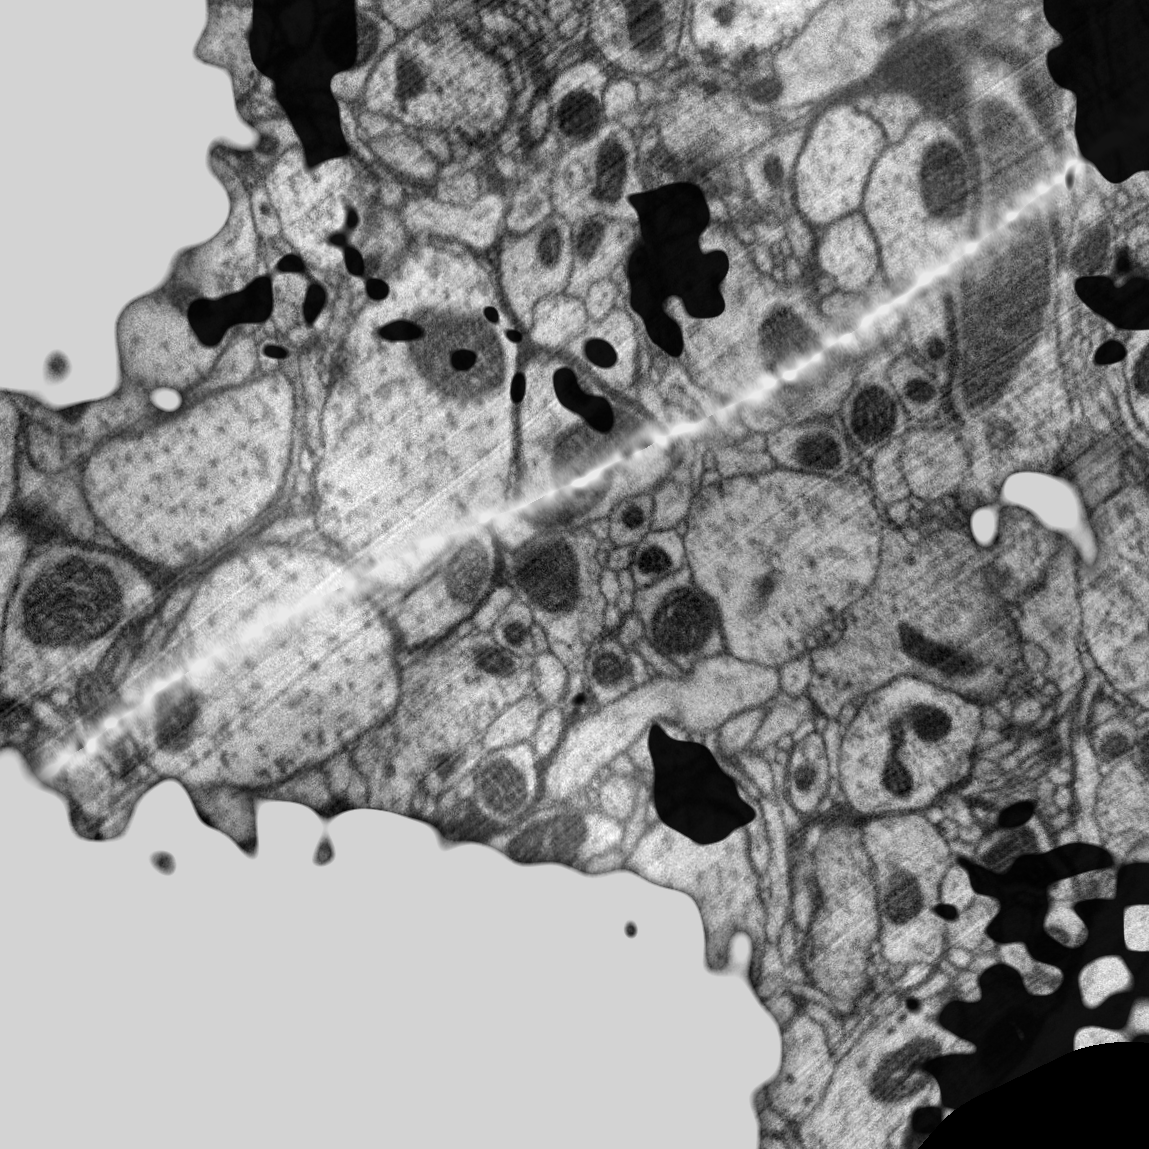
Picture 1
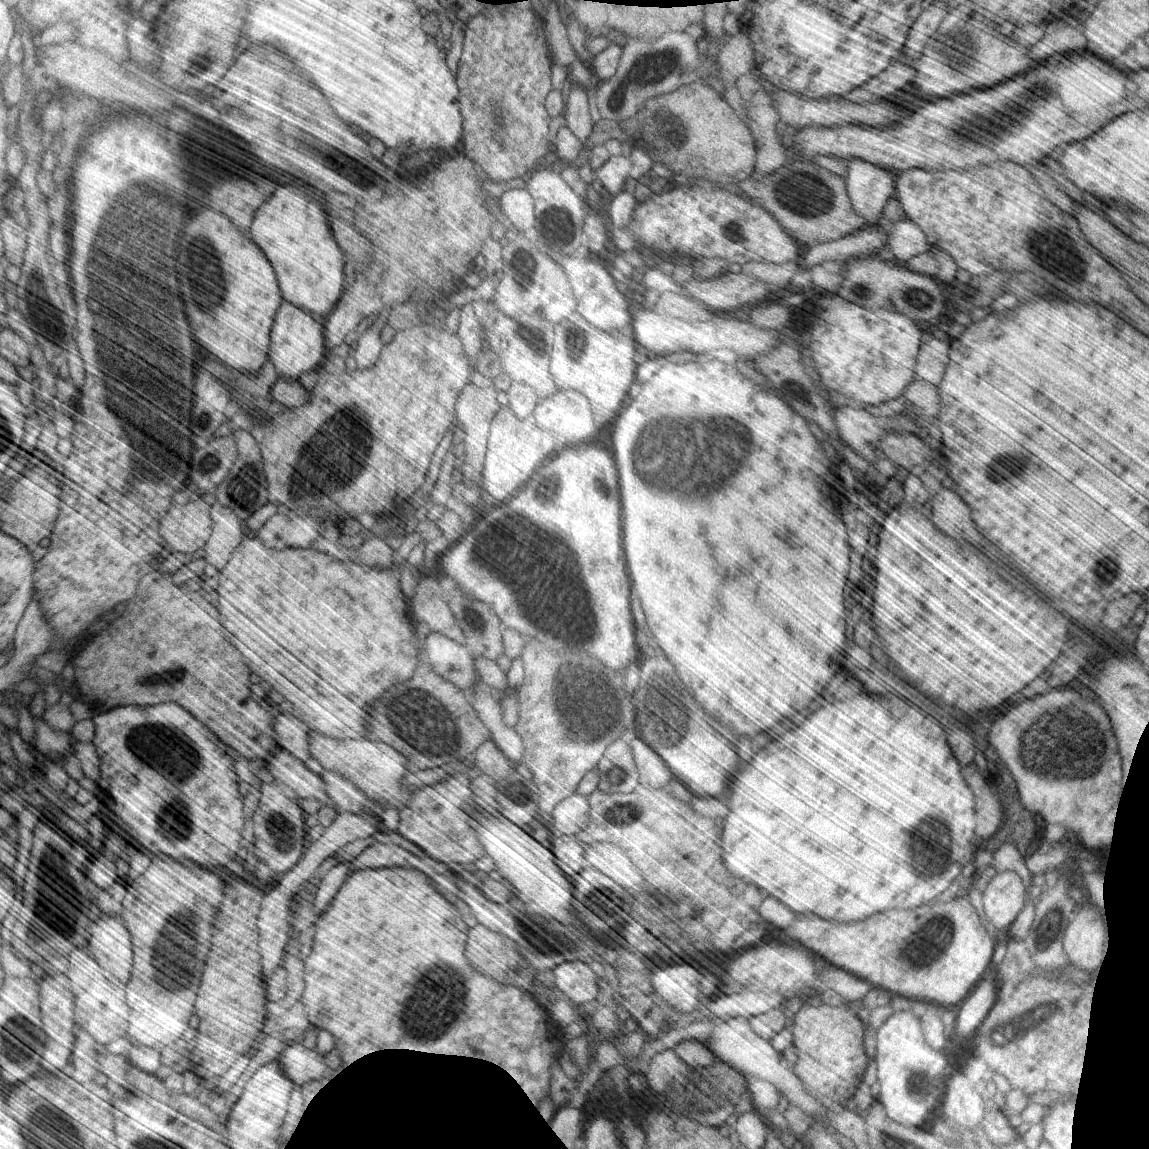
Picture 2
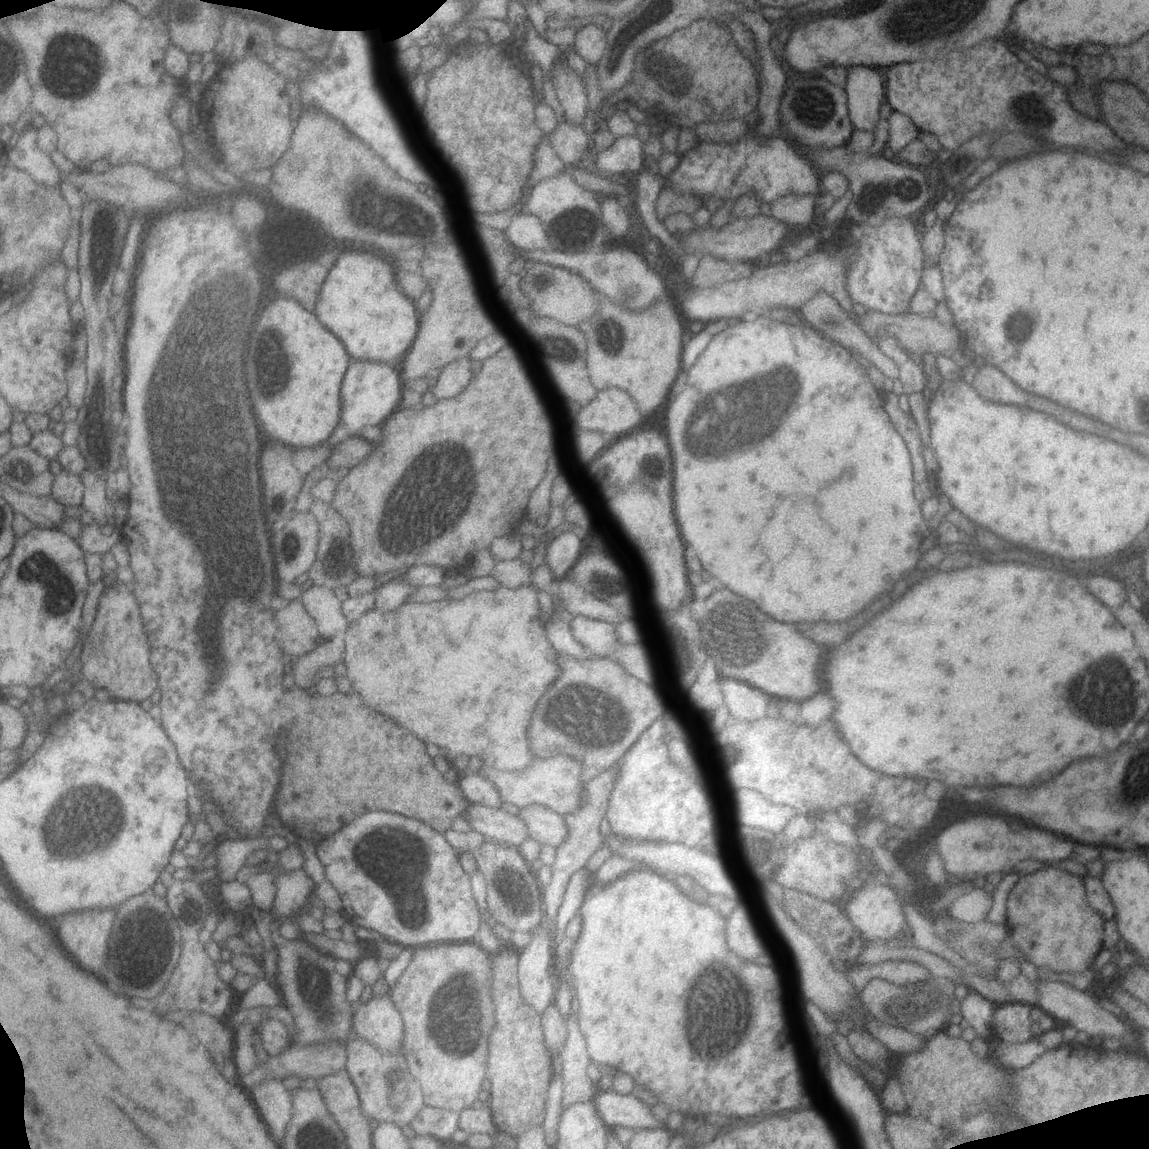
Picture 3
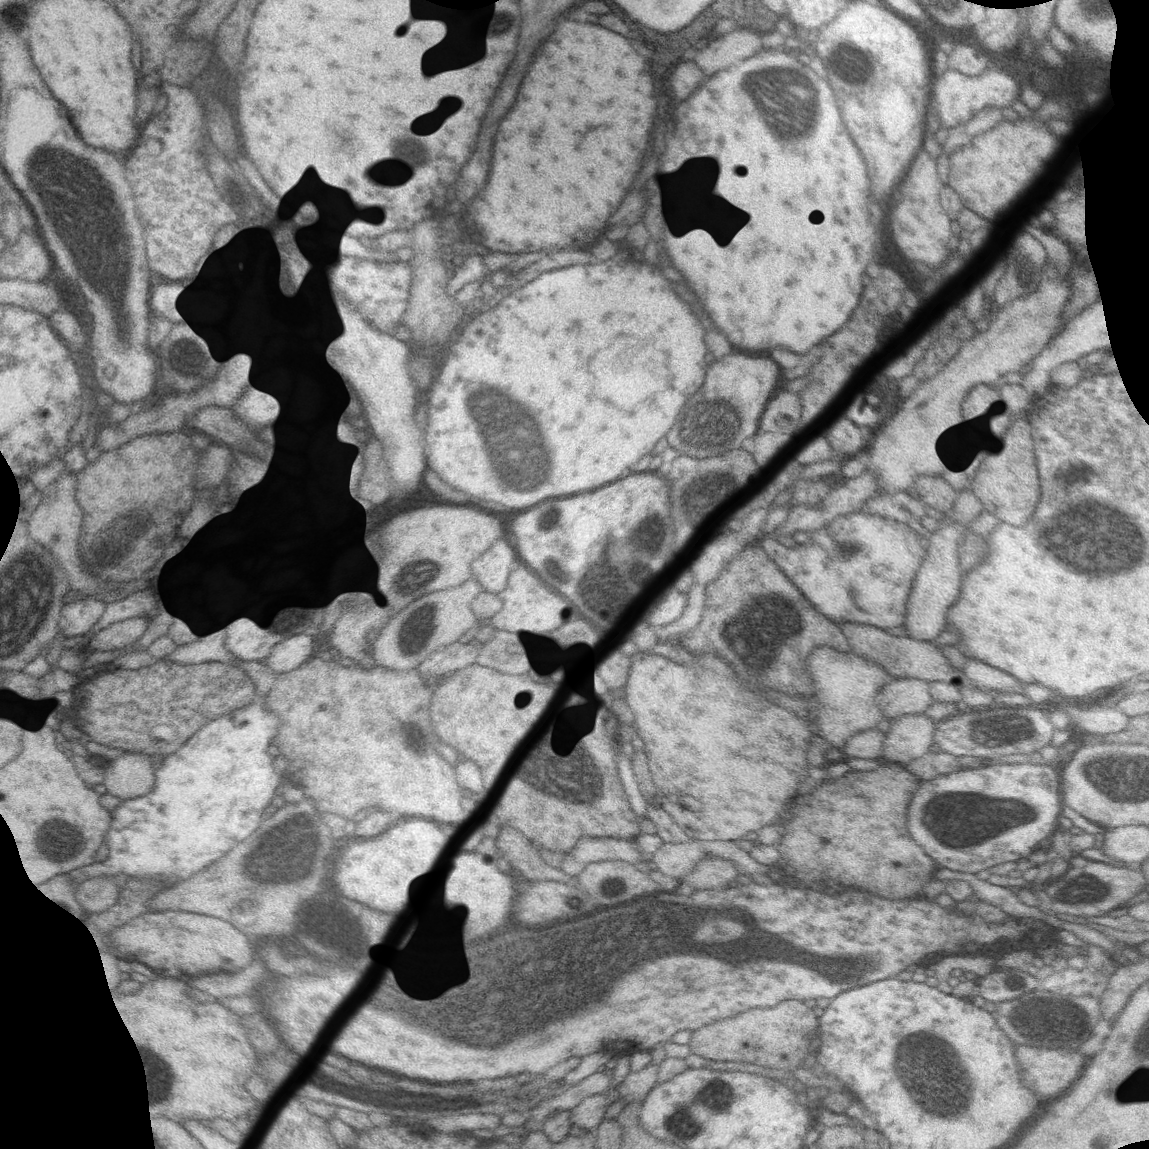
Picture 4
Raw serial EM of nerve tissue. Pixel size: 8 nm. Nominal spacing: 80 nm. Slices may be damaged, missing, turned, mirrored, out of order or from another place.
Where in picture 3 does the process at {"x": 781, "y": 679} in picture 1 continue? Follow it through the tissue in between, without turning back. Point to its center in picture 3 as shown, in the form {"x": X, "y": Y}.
{"x": 479, "y": 788}

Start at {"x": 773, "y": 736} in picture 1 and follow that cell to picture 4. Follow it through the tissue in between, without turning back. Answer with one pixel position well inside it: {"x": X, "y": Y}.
{"x": 906, "y": 744}

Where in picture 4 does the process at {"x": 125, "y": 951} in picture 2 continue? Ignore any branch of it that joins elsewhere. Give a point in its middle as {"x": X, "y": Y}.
{"x": 1128, "y": 843}

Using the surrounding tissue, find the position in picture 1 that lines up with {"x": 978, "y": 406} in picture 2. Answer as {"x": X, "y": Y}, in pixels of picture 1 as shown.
{"x": 221, "y": 247}

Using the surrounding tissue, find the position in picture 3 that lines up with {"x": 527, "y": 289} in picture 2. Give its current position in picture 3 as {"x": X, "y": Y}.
{"x": 550, "y": 308}

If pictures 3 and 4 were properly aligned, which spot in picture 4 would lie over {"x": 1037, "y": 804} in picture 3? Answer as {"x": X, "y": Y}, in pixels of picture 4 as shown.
{"x": 889, "y": 177}

